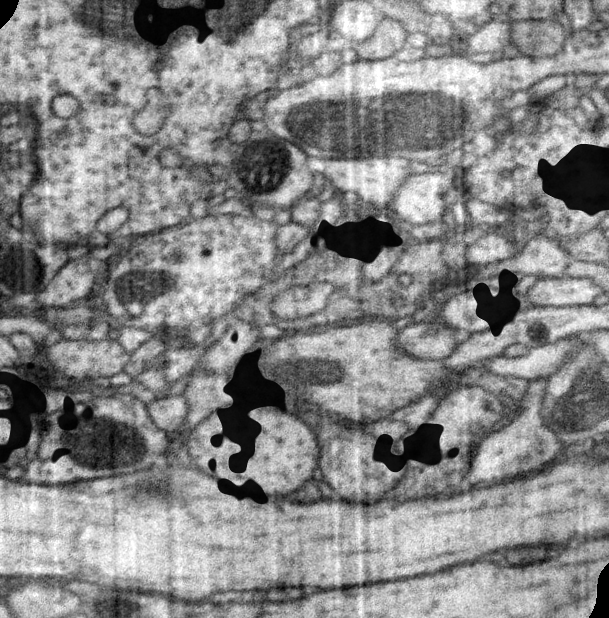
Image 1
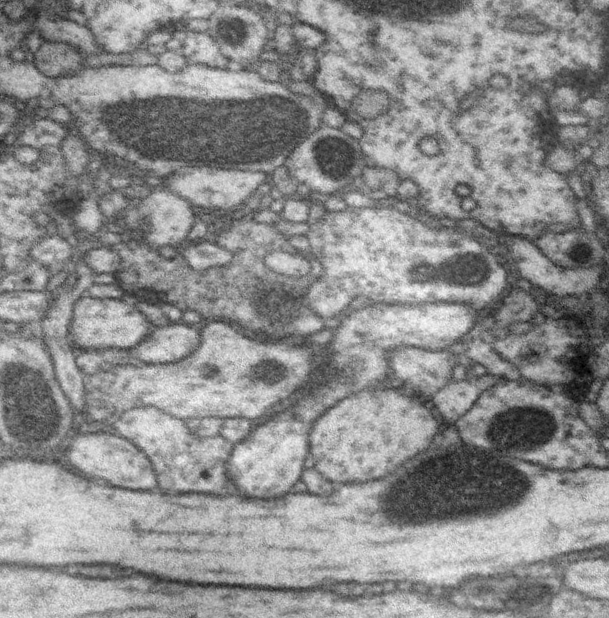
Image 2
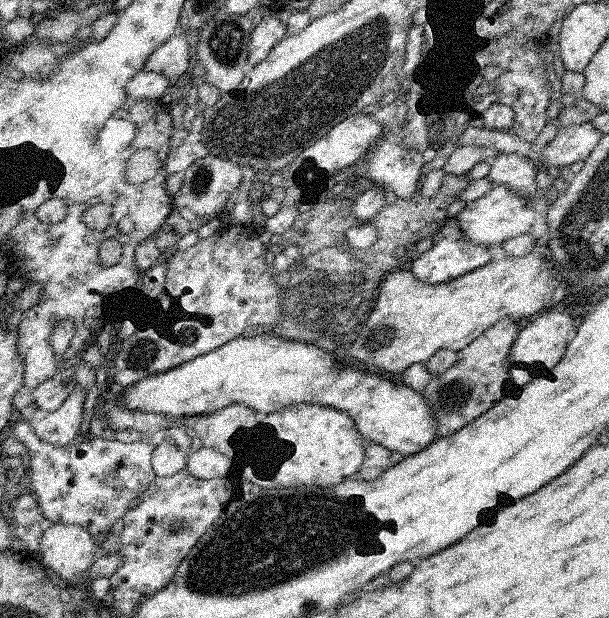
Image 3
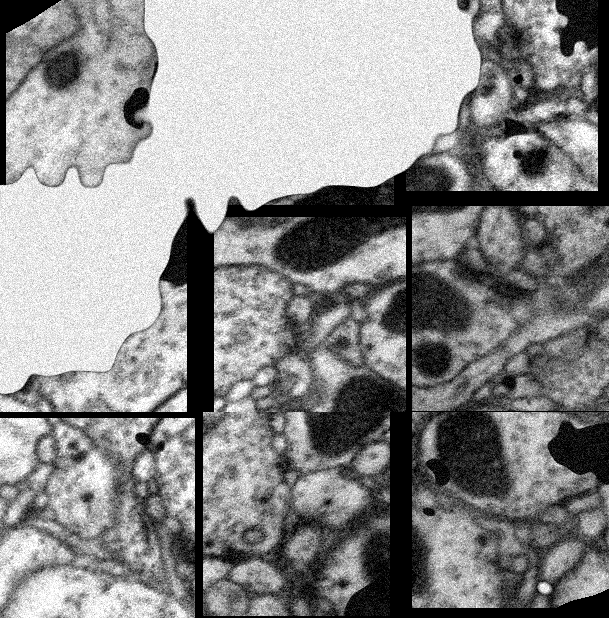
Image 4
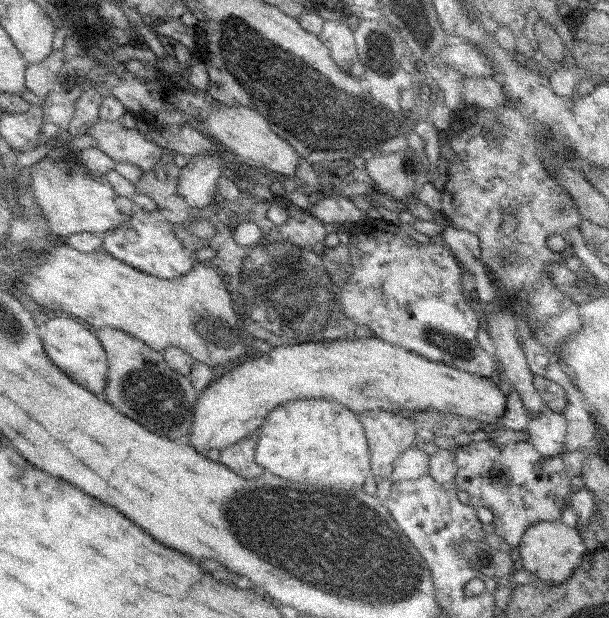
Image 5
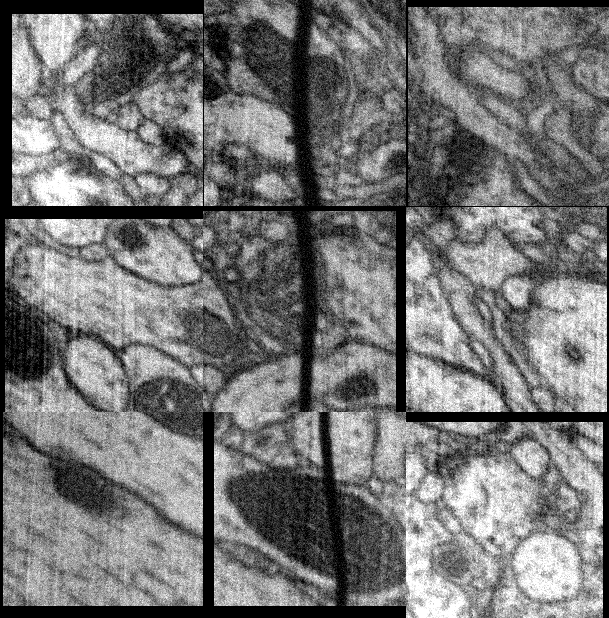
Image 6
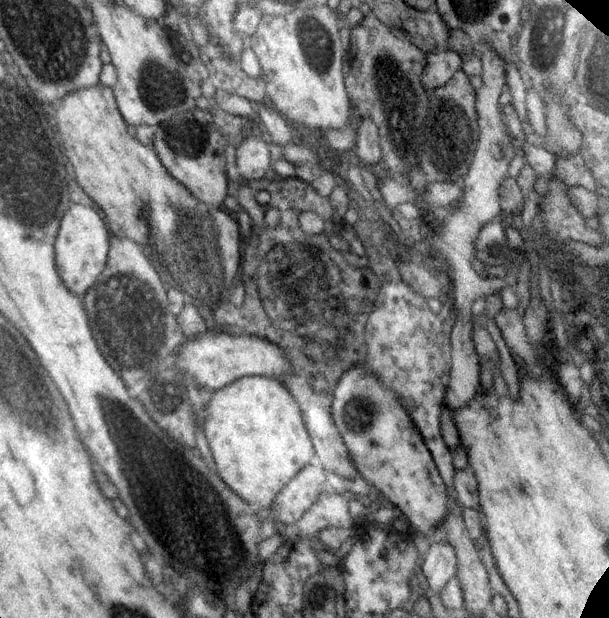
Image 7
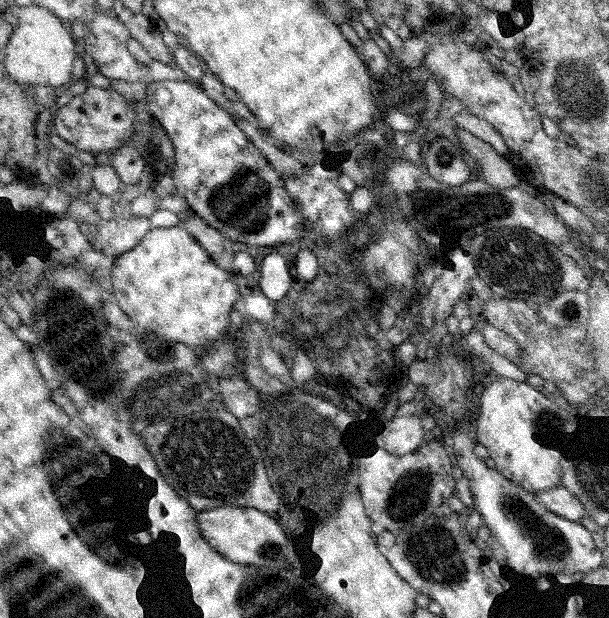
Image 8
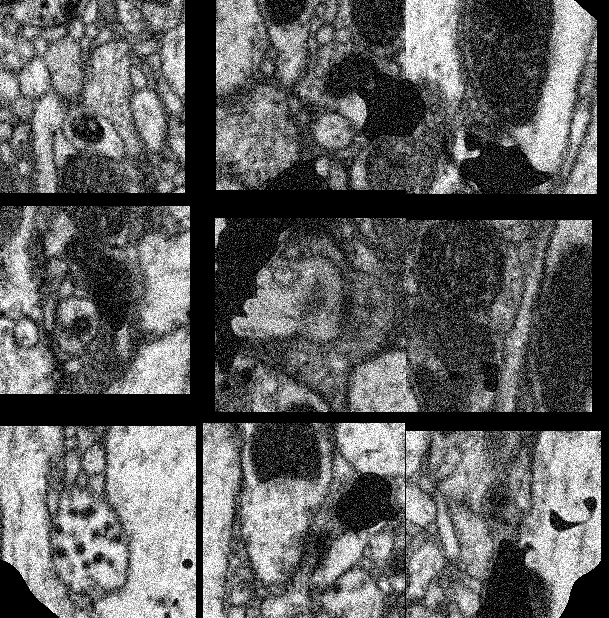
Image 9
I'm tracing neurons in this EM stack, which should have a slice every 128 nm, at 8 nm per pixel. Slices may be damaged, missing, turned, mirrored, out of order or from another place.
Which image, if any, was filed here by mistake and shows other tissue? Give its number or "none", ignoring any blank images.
4

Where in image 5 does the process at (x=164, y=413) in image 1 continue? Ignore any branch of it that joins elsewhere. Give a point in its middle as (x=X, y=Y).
(x=411, y=464)

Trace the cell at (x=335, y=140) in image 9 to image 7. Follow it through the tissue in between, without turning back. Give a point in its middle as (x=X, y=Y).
(x=253, y=159)

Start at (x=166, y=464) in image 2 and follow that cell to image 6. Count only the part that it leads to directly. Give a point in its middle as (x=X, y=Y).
(x=164, y=404)

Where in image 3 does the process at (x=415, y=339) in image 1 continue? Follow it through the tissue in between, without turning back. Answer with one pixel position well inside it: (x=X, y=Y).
(x=453, y=255)

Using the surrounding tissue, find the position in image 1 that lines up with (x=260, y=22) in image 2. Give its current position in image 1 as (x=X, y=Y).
(x=328, y=20)

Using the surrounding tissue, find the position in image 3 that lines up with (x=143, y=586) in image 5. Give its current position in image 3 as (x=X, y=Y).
(x=465, y=586)

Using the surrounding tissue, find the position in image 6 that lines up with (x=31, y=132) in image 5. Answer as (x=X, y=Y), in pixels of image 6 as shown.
(x=48, y=146)

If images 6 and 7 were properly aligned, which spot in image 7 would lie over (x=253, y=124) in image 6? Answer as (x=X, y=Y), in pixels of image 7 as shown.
(x=339, y=116)

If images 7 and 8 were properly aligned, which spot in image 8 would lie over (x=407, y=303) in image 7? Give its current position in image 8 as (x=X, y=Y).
(x=358, y=220)

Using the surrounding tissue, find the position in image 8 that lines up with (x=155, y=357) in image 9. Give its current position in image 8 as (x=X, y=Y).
(x=367, y=171)

